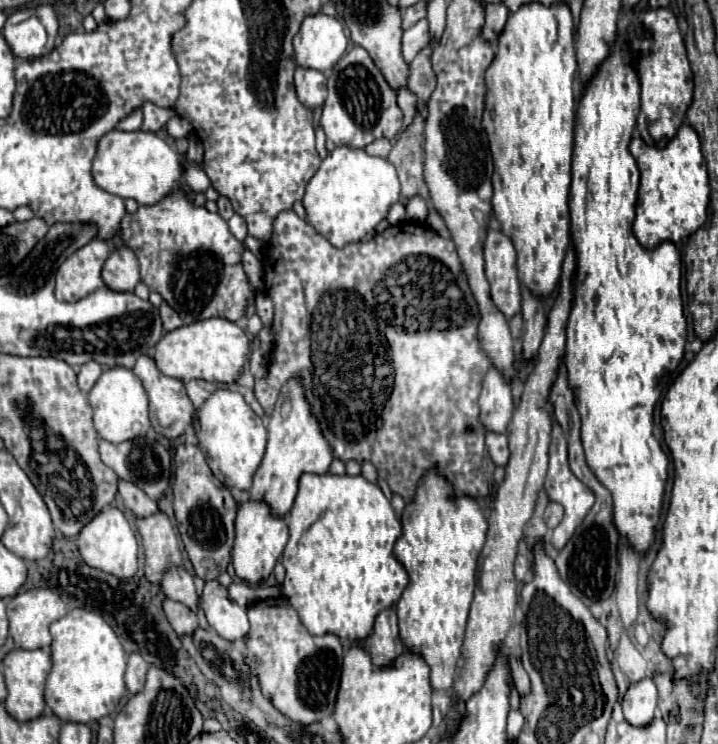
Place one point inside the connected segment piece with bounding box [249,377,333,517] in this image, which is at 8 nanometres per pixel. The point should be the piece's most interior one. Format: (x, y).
(296, 444)

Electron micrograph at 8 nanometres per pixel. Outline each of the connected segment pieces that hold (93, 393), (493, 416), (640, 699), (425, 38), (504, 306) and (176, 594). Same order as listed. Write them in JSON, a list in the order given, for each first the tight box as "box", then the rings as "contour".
[{"box":[89,369,151,443],"contour":[[[107,369],[89,391],[89,403],[93,407],[93,425],[101,439],[109,443],[123,443],[145,435],[151,427],[147,415],[145,389],[131,369]]]},{"box":[479,365,515,433],"contour":[[[493,365],[489,367],[483,381],[479,407],[481,407],[481,423],[485,425],[487,431],[507,433],[507,425],[515,411],[515,399],[513,399],[511,383]]]},{"box":[623,679,657,727],"contour":[[[643,679],[637,683],[631,683],[627,693],[623,695],[623,713],[625,719],[635,725],[643,727],[649,725],[655,717],[657,709],[657,687],[651,679]]]},{"box":[403,19,429,63],"contour":[[[419,19],[411,29],[407,29],[403,33],[403,37],[407,37],[407,63],[411,63],[415,59],[415,55],[429,45],[429,25],[427,19]]]},{"box":[485,231,521,319],"contour":[[[489,231],[485,241],[485,275],[497,309],[511,319],[521,311],[521,285],[517,279],[515,249],[501,231]]]},{"box":[161,567,199,613],"contour":[[[183,567],[167,569],[161,589],[169,599],[187,605],[193,613],[199,611],[199,597],[197,597],[197,589],[193,585],[193,577]]]}]

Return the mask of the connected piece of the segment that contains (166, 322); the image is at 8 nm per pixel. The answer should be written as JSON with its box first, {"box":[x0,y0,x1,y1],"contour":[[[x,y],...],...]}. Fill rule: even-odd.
{"box":[159,303,183,331],"contour":[[[161,303],[159,315],[161,315],[161,321],[163,321],[163,329],[165,331],[173,331],[173,329],[177,329],[177,327],[183,325],[183,321],[179,319],[179,315],[167,303]]]}

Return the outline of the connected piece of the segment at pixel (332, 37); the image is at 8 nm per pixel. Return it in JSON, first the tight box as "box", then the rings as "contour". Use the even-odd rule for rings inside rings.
{"box":[293,13,347,71],"contour":[[[317,13],[303,21],[293,45],[299,67],[329,71],[345,53],[347,37],[339,19]]]}

